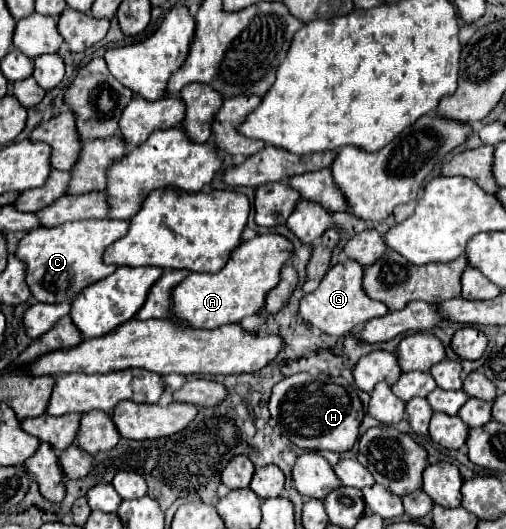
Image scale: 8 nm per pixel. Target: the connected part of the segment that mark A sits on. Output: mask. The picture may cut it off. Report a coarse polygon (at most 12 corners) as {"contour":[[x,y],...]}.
{"contour":[[290,240],[242,242],[224,270],[190,274],[172,314],[194,328],[264,306],[294,256]]}

